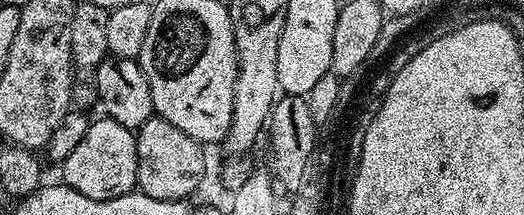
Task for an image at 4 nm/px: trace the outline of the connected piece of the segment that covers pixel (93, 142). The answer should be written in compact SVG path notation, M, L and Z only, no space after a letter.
M106 117L88 122L85 137L61 164L62 182L77 193L94 199L130 195L137 187L137 145L135 132Z

